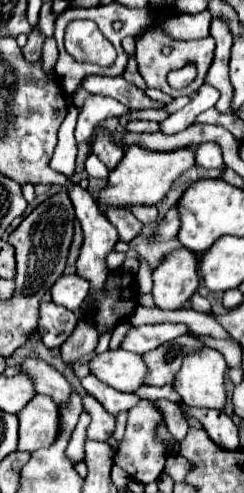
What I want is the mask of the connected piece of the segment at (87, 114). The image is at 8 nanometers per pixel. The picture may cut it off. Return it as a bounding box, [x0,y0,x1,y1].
[74,96,132,142]

